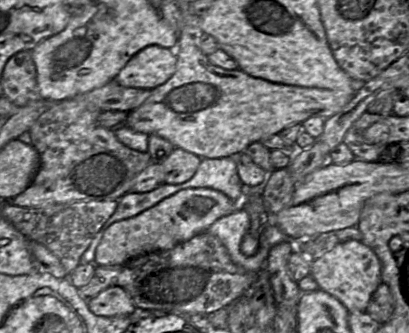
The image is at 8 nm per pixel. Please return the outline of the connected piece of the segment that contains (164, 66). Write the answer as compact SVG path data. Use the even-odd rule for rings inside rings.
M150 45L130 58L115 81L127 88L152 90L164 84L174 74L176 64L174 49Z

